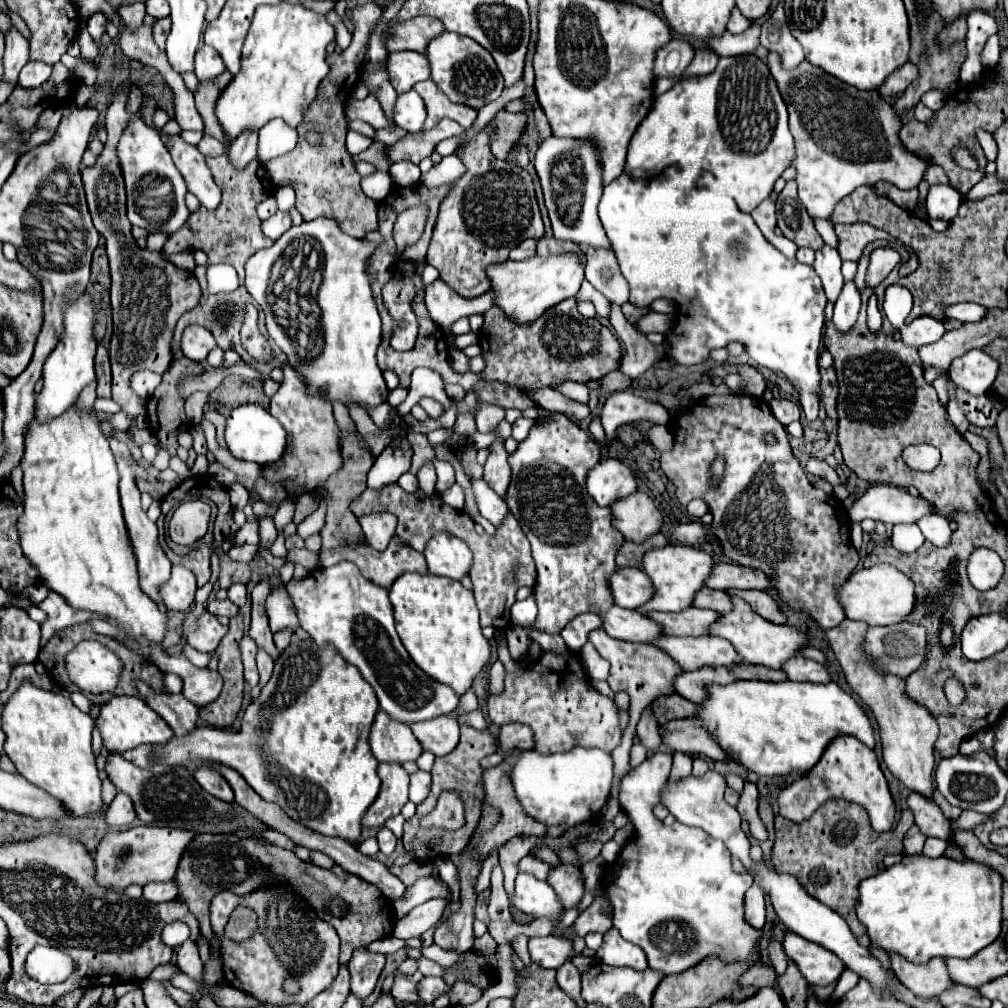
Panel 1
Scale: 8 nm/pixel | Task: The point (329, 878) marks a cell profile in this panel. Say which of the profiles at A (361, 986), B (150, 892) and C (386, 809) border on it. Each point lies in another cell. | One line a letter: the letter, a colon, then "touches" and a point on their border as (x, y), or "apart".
A: touches (353, 952)
B: touches (177, 887)
C: apart

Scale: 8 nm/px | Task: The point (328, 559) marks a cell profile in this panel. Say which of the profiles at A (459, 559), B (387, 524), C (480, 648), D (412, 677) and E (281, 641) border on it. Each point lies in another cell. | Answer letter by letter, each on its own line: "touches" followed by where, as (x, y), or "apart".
A: touches (426, 562)
B: touches (376, 549)
C: touches (404, 573)
D: touches (359, 571)
E: apart

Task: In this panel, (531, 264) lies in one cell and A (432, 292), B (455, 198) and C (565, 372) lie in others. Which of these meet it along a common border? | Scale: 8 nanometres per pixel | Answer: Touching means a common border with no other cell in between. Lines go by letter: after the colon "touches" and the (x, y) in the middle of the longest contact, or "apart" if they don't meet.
A: touches (493, 296)
B: touches (486, 271)
C: touches (532, 321)

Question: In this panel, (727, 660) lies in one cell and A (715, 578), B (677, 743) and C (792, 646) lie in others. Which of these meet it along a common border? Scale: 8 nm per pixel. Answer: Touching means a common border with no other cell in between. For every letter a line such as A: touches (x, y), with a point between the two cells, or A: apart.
A: apart
B: apart
C: touches (731, 645)

